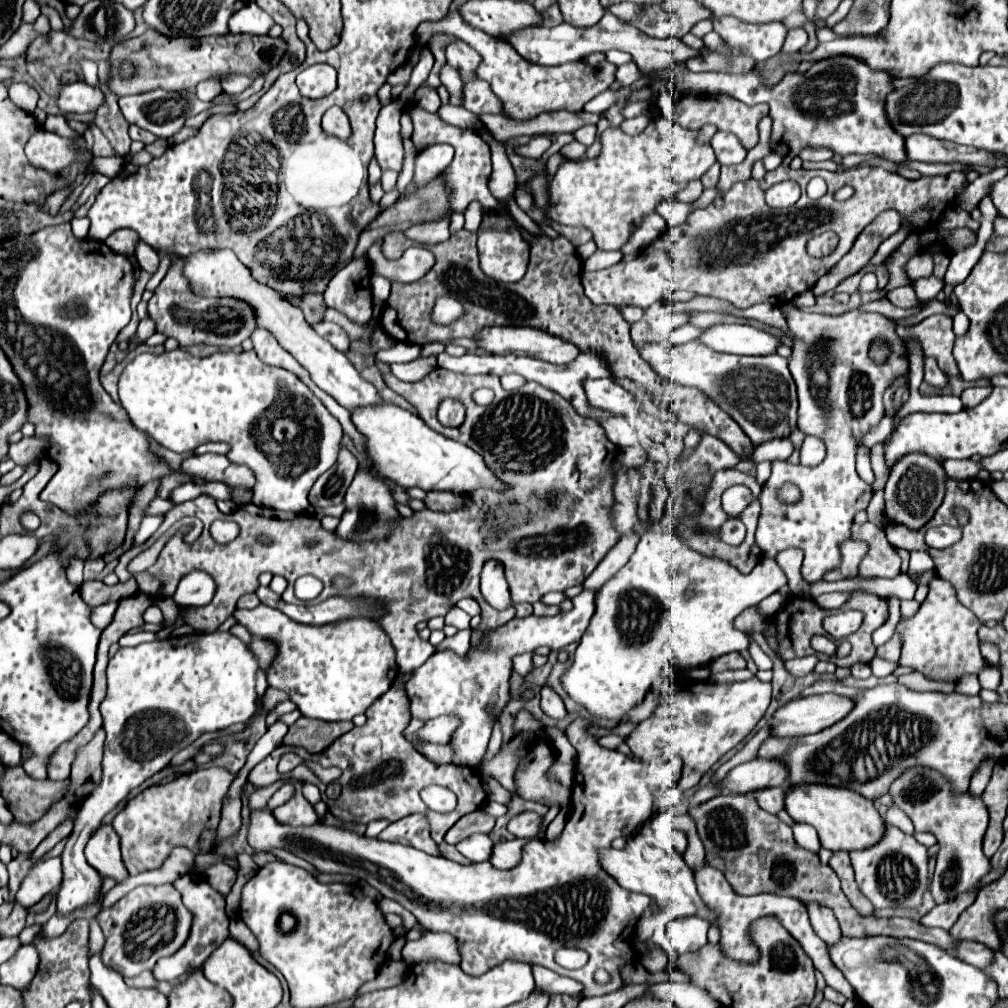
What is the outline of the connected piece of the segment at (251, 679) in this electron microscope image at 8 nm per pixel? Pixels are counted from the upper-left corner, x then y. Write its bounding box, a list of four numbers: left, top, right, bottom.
[57,632,259,914]

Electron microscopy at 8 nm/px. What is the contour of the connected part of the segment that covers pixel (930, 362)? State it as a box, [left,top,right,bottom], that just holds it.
[923,356,947,388]

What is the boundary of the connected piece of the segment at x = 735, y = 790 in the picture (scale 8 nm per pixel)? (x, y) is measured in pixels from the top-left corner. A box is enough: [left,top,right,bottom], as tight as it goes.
[717,758,787,794]

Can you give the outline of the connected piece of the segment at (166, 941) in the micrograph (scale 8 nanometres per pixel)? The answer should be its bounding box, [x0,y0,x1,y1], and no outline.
[97,884,191,978]

